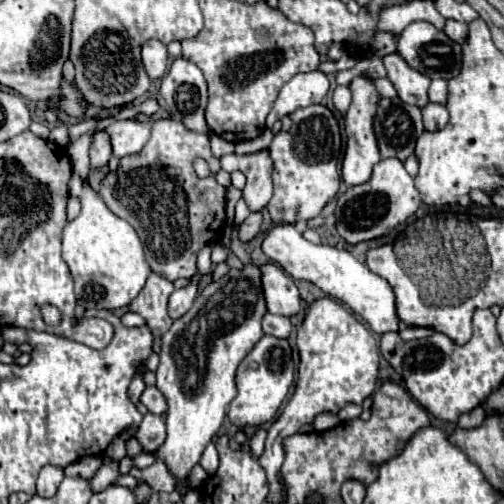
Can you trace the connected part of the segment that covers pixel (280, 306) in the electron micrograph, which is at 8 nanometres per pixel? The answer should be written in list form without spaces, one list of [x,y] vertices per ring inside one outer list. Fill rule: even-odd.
[[[276,264],[262,266],[262,288],[268,312],[278,316],[294,316],[302,310],[298,288],[280,266]]]

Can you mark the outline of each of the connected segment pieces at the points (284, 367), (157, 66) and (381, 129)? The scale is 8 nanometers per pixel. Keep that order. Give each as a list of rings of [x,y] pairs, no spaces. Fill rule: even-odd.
[[[262,336],[260,342],[242,360],[238,368],[238,374],[236,374],[238,394],[230,402],[230,408],[228,408],[230,422],[236,426],[262,426],[270,422],[276,416],[280,404],[283,404],[289,395],[290,388],[294,384],[294,373],[292,348],[288,340]]]
[[[150,40],[146,46],[142,46],[142,62],[152,80],[162,78],[168,70],[168,50],[162,42]]]
[[[380,96],[374,114],[374,132],[382,158],[398,158],[404,162],[414,154],[416,140],[424,132],[422,112],[396,98]]]

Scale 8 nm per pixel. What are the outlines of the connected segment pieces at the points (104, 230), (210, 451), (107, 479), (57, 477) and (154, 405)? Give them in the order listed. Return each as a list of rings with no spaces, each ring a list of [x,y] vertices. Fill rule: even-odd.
[[[76,174],[70,180],[70,194],[78,196],[82,210],[78,218],[64,226],[62,258],[70,266],[76,282],[76,300],[84,308],[118,310],[128,306],[144,288],[150,276],[150,266],[144,258],[142,242],[136,230],[116,214],[112,214],[100,196],[84,184]]]
[[[210,442],[210,444],[206,446],[206,450],[202,452],[200,466],[202,466],[208,474],[214,474],[214,472],[216,472],[216,468],[218,468],[218,452],[216,452],[214,442]]]
[[[104,462],[102,468],[96,472],[96,476],[92,478],[90,486],[92,486],[94,492],[102,492],[102,490],[106,490],[116,478],[120,478],[120,474],[118,474],[118,464],[116,464],[116,462]]]
[[[44,466],[44,468],[40,470],[38,484],[36,484],[38,496],[46,496],[46,498],[54,496],[56,490],[58,490],[58,486],[60,486],[60,482],[62,482],[62,478],[64,478],[62,468],[56,468],[56,466]]]
[[[148,386],[142,396],[140,396],[140,402],[156,416],[162,416],[166,412],[166,398],[164,394],[156,388],[156,386]]]

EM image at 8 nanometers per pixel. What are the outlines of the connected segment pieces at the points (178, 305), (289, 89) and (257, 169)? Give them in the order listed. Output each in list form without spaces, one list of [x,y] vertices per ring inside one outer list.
[[[194,274],[190,280],[192,284],[180,288],[180,290],[174,290],[172,296],[170,296],[170,302],[168,302],[168,314],[172,320],[178,320],[180,316],[184,316],[190,308],[192,308],[192,302],[198,294],[198,282],[200,282],[200,274]]]
[[[314,70],[306,74],[296,74],[280,90],[278,100],[266,118],[266,128],[272,128],[276,120],[280,120],[286,114],[292,114],[296,108],[324,102],[328,90],[330,90],[330,80],[324,72]]]
[[[266,150],[248,154],[248,156],[238,156],[238,154],[228,154],[220,158],[222,170],[240,170],[246,176],[246,186],[244,186],[244,200],[250,208],[250,212],[262,210],[270,198],[272,198],[272,182],[270,182],[270,170],[272,162]]]

